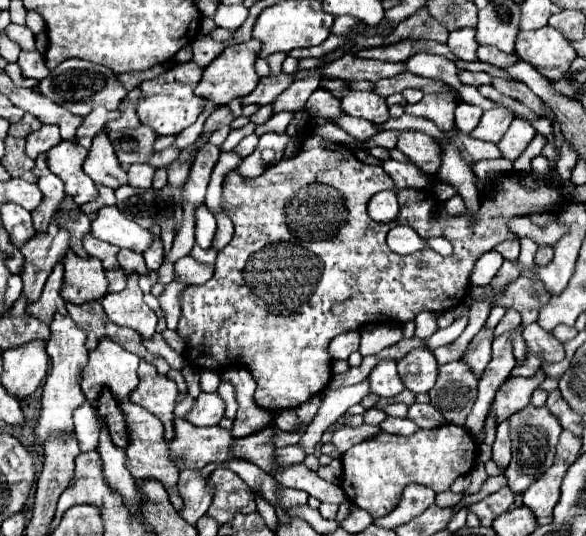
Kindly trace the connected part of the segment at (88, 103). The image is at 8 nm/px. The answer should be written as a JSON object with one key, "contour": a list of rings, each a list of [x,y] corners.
{"contour":[[[84,59],[62,61],[54,71],[50,71],[46,79],[40,81],[38,87],[44,97],[52,99],[54,103],[60,103],[62,107],[66,107],[68,111],[80,117],[86,117],[96,107],[106,107],[108,111],[114,111],[118,109],[122,99],[128,95],[128,89],[118,81],[118,77],[108,67],[94,65]]]}

